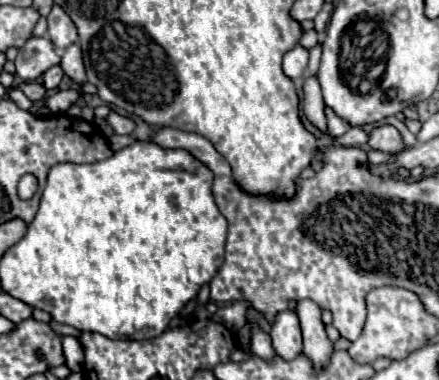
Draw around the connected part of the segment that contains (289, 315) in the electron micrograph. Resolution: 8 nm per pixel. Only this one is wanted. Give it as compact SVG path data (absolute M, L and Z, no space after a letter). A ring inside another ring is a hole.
M283 310L283 312L275 314L275 322L273 322L269 334L273 340L273 348L281 358L289 360L303 352L299 318L293 310Z

